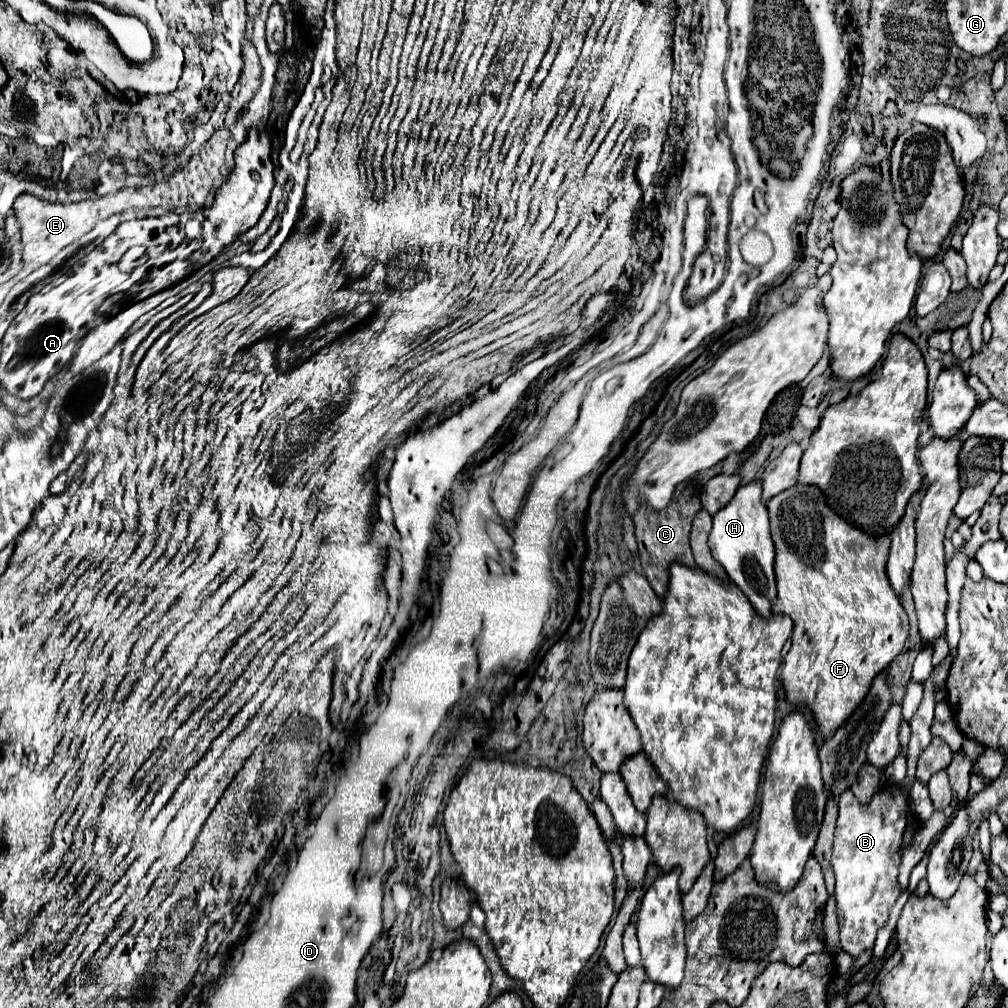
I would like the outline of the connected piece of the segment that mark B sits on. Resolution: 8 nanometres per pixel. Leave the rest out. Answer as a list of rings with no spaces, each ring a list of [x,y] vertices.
[[[894,785],[880,801],[872,799],[868,805],[860,805],[854,793],[846,789],[838,803],[840,815],[834,833],[832,869],[836,873],[840,943],[844,951],[858,957],[874,947],[878,931],[886,925],[890,909],[900,897],[898,871],[902,853],[912,845],[920,823],[910,811],[902,785]]]

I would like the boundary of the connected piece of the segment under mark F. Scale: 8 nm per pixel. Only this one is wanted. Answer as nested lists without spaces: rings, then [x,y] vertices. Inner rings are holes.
[[[794,485],[772,497],[768,503],[772,539],[776,545],[776,589],[778,597],[772,613],[788,615],[794,621],[792,649],[788,651],[780,679],[790,703],[804,703],[812,709],[822,735],[840,727],[868,693],[872,679],[904,649],[908,637],[908,617],[886,577],[890,533],[866,535],[828,507],[822,491],[812,485]]]

